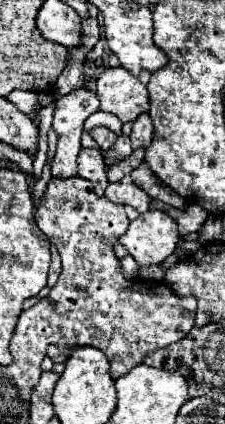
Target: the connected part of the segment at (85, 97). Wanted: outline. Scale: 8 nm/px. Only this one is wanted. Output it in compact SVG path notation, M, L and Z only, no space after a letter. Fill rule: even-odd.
M74 90L56 100L54 124L52 128L58 132L58 148L52 160L52 176L54 178L72 178L78 176L78 152L80 152L80 136L84 122L90 114L98 110L98 96L90 90Z

